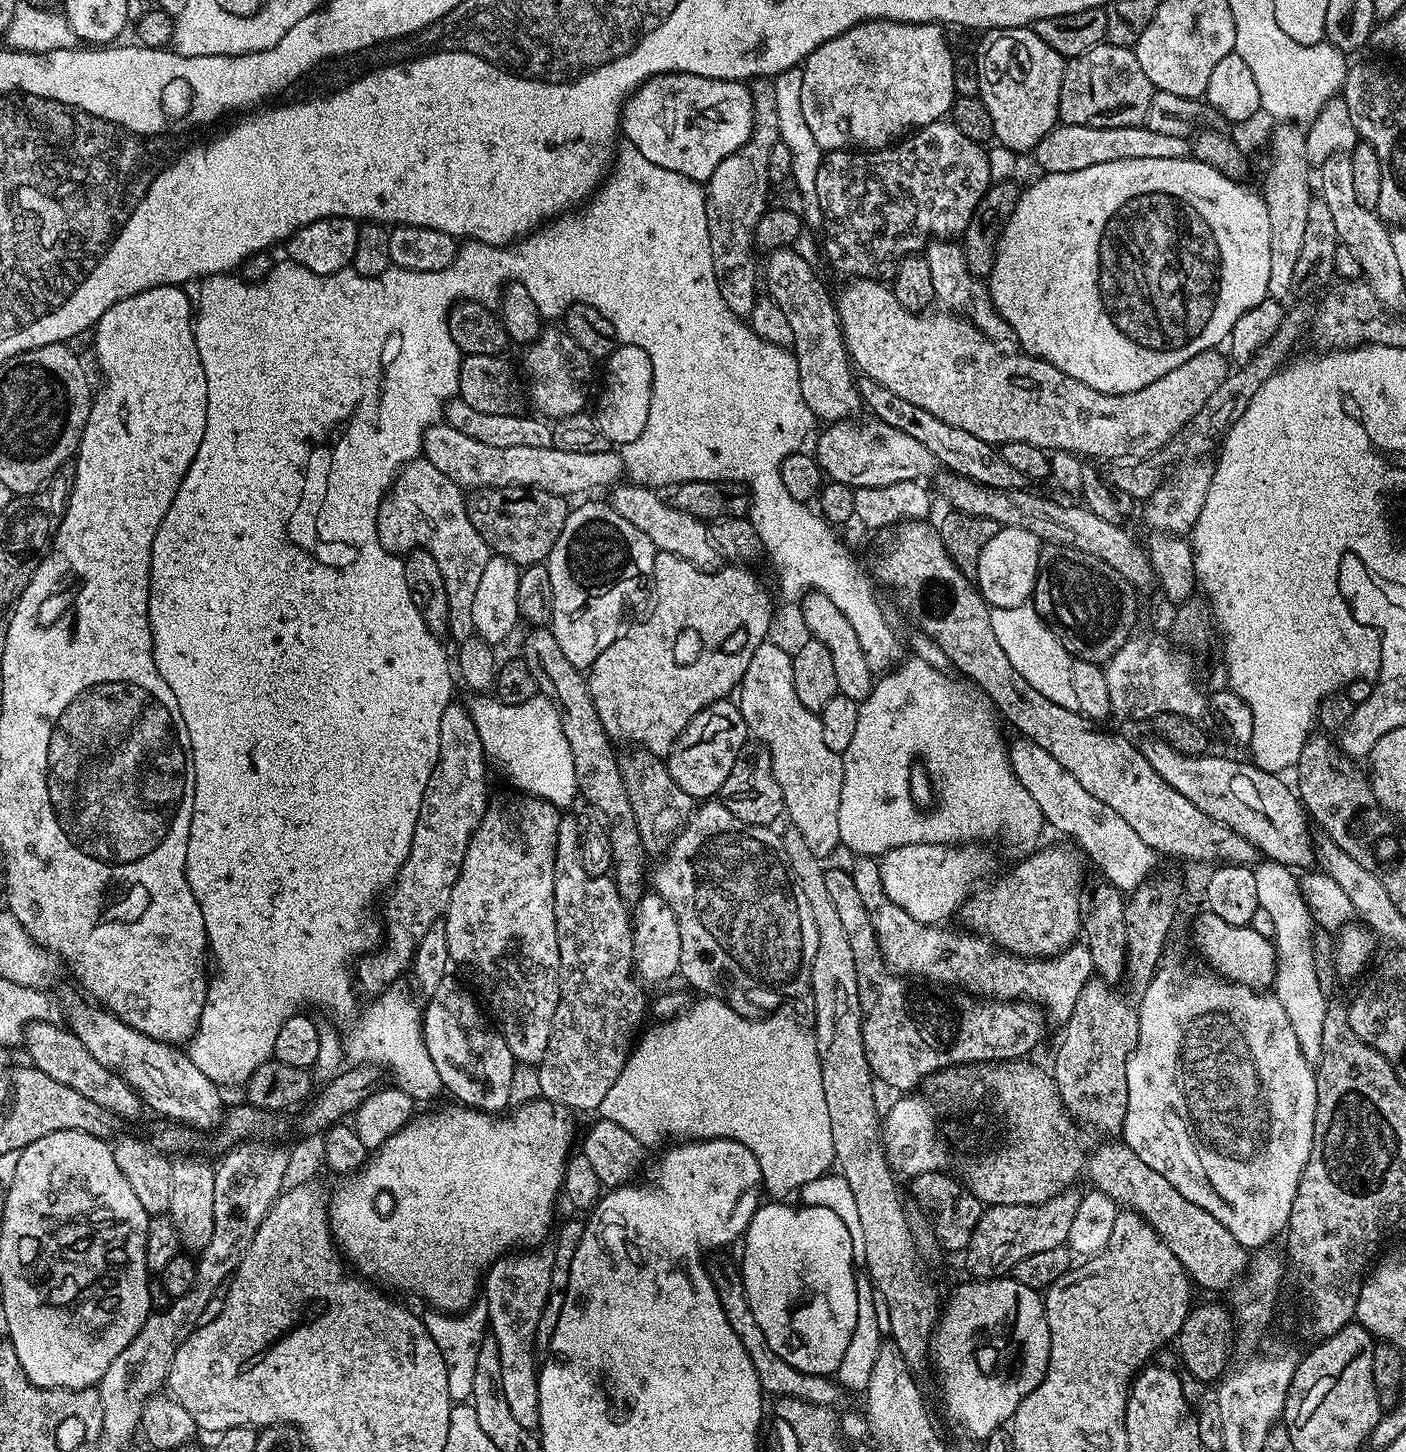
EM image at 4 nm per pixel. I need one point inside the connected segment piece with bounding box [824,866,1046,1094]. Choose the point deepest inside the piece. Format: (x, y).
(909, 1036)

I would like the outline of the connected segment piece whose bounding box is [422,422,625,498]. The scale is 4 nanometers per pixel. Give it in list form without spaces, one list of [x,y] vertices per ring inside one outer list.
[[[446,422],[432,425],[424,436],[423,459],[429,460],[462,490],[478,488],[537,488],[561,498],[573,498],[591,488],[611,489],[625,475],[619,451],[567,452],[542,446],[489,446],[454,430]]]

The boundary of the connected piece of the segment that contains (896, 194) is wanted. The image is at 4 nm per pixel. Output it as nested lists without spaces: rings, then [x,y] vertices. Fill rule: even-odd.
[[[948,118],[935,120],[887,148],[829,152],[822,166],[818,166],[816,181],[824,224],[822,252],[828,255],[833,270],[841,272],[844,278],[887,277],[902,257],[919,253],[933,238],[959,237],[976,213],[978,202],[994,183],[989,153],[966,138]]]

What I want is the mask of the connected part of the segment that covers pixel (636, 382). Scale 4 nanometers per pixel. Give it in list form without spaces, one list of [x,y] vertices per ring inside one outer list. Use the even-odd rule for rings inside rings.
[[[633,344],[617,345],[606,359],[606,376],[594,419],[600,433],[614,446],[634,442],[646,428],[652,397],[653,366],[649,355]]]

